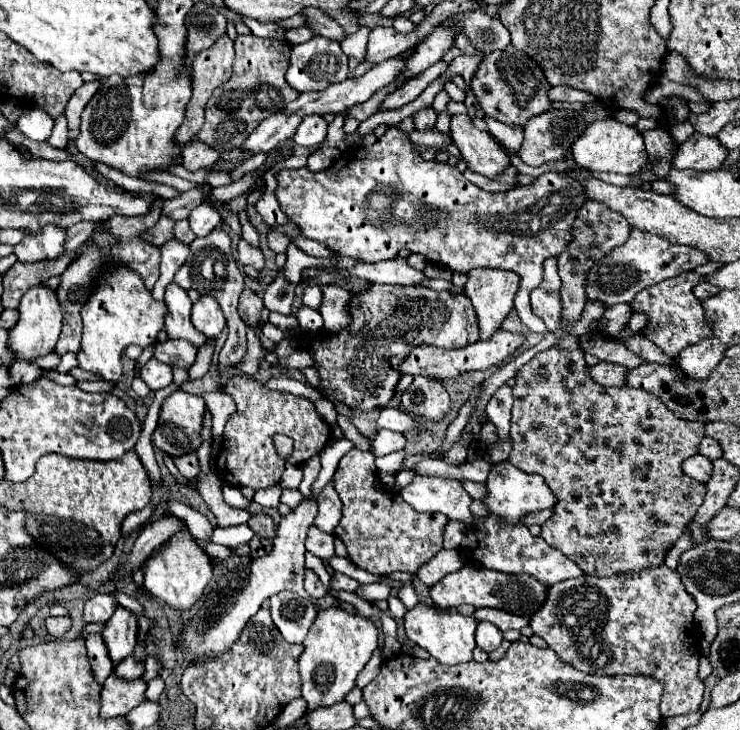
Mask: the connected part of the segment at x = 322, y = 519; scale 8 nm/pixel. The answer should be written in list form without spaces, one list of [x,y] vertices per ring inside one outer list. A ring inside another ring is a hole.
[[[331,483],[323,489],[317,503],[319,503],[319,515],[315,519],[315,525],[327,533],[333,533],[333,529],[339,525],[339,521],[343,517],[343,509],[341,509],[343,505]]]

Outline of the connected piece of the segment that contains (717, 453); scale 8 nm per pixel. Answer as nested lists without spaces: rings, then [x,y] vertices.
[[[705,437],[705,439],[699,443],[699,453],[705,455],[705,457],[709,457],[711,461],[723,457],[723,449],[721,449],[721,445],[719,445],[715,439],[711,439],[711,437]]]

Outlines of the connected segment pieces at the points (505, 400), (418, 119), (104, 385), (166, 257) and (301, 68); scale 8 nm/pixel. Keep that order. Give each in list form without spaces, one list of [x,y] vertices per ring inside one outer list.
[[[507,385],[499,387],[487,405],[487,417],[497,427],[499,443],[511,441],[511,435],[509,435],[511,405],[513,405],[513,395],[511,395],[511,387],[507,387]]]
[[[427,107],[423,111],[417,111],[413,113],[413,123],[415,123],[415,129],[417,131],[427,131],[427,129],[433,129],[435,123],[437,123],[437,113],[433,107]]]
[[[79,381],[77,387],[85,391],[113,391],[116,383],[111,381]]]
[[[167,241],[163,247],[161,247],[161,277],[159,281],[155,283],[151,295],[155,301],[163,299],[163,293],[165,293],[165,287],[173,281],[173,275],[177,273],[177,269],[187,261],[187,257],[191,255],[191,249],[189,245],[181,243],[181,241]]]
[[[313,37],[307,43],[291,49],[291,61],[287,71],[287,83],[303,91],[321,91],[327,85],[347,79],[347,55],[337,41],[325,37]]]

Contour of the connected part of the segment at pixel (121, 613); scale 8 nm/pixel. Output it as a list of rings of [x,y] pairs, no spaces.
[[[119,605],[101,633],[107,643],[107,651],[111,653],[111,661],[119,663],[121,659],[133,653],[137,645],[137,633],[139,633],[139,623],[135,613]]]

